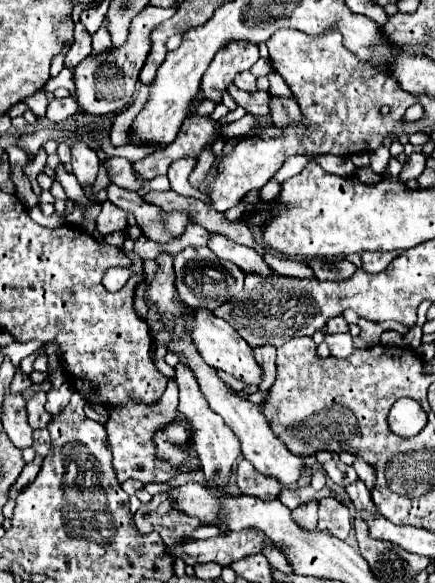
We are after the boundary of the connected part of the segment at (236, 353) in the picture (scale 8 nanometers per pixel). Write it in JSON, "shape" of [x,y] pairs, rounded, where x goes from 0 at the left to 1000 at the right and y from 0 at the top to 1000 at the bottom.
{"shape":[[[455,528],[455,532],[446,532],[441,583],[446,583],[451,600],[455,600],[460,611],[469,614],[469,621],[483,624],[487,631],[515,635],[515,638],[533,642],[538,648],[556,652],[566,662],[598,659],[598,655],[602,655],[602,635],[598,635],[593,621],[584,617],[584,607],[579,607],[579,597],[570,593],[570,587],[566,587],[561,580],[552,580],[520,549],[492,542],[478,528]]]}

